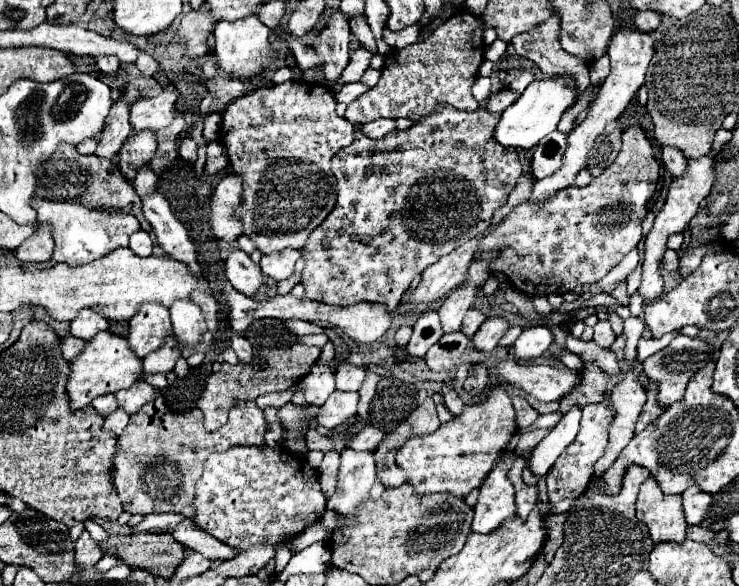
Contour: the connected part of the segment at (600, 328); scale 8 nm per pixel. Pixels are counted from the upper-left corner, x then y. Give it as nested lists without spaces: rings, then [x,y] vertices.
[[[598,320],[596,326],[594,326],[594,342],[602,348],[610,348],[610,344],[614,342],[614,332],[610,328],[610,322],[608,320]]]

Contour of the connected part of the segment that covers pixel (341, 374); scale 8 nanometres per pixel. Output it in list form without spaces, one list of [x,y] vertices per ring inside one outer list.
[[[340,364],[336,368],[336,390],[360,390],[366,378],[366,370],[362,366]]]

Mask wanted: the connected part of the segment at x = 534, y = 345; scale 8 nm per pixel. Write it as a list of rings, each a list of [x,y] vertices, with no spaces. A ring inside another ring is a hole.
[[[534,326],[526,328],[514,342],[514,352],[516,358],[520,360],[534,360],[544,356],[546,348],[552,344],[554,336],[548,326]]]

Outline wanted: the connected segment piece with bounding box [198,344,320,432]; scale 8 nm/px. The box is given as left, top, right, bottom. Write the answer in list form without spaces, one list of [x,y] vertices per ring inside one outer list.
[[[292,344],[292,346],[272,346],[272,348],[254,348],[256,356],[262,358],[264,368],[252,368],[252,364],[238,362],[236,366],[230,366],[222,362],[222,368],[214,372],[204,386],[204,392],[198,400],[198,408],[204,414],[204,428],[214,432],[228,420],[228,410],[236,402],[246,402],[246,400],[256,400],[262,394],[270,392],[282,392],[292,388],[300,378],[304,378],[310,368],[316,364],[320,356],[318,346],[304,346],[304,344]]]

